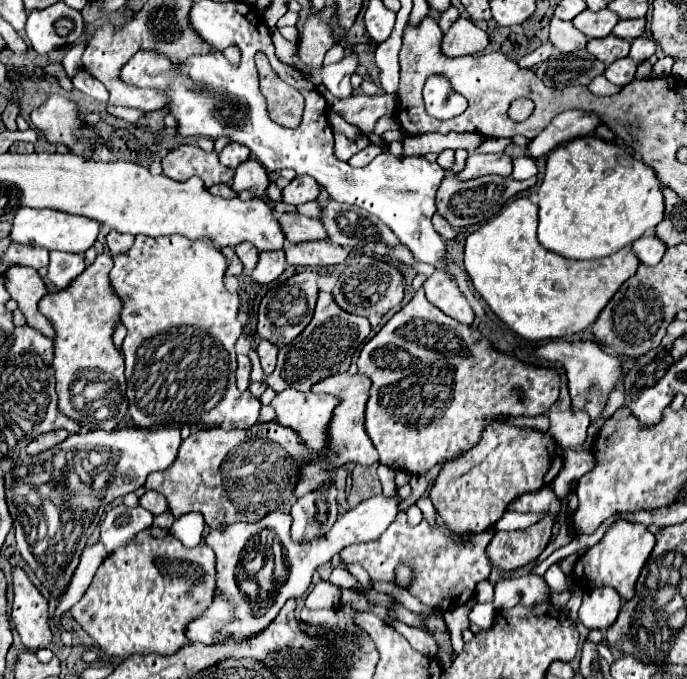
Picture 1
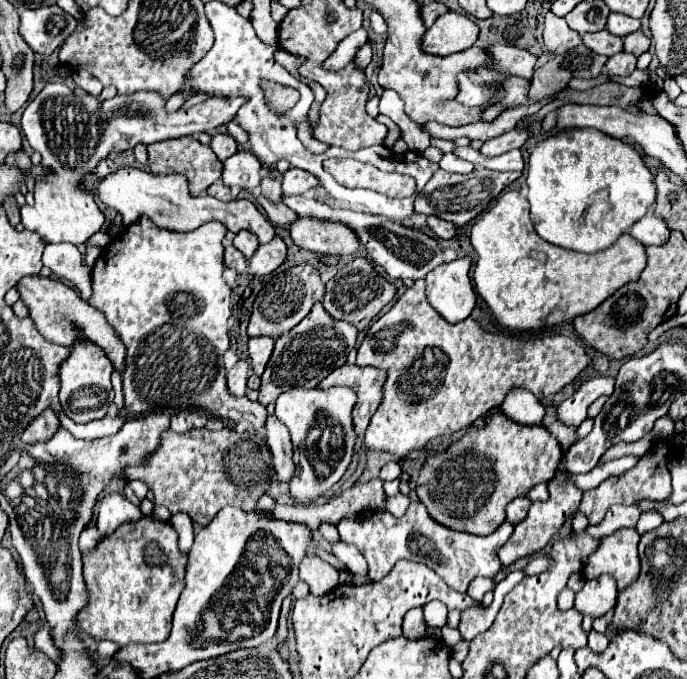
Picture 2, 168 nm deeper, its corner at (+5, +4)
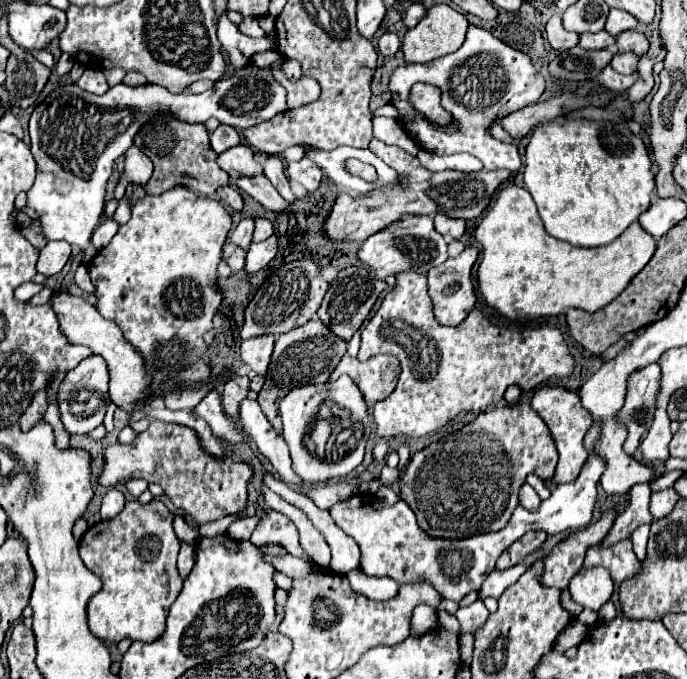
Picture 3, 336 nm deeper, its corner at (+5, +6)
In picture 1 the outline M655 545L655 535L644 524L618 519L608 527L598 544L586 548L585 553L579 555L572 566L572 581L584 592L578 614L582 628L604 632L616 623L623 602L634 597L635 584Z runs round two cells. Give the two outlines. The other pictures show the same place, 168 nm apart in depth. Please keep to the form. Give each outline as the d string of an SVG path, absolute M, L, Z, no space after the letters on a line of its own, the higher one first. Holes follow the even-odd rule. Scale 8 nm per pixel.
M618 519L608 527L598 544L586 548L585 553L579 555L579 559L572 566L573 585L580 587L583 592L591 591L593 588L610 586L619 593L623 602L627 602L634 597L635 584L655 545L655 535L644 524Z
M610 586L593 588L583 593L578 619L582 628L605 631L616 623L623 600Z

